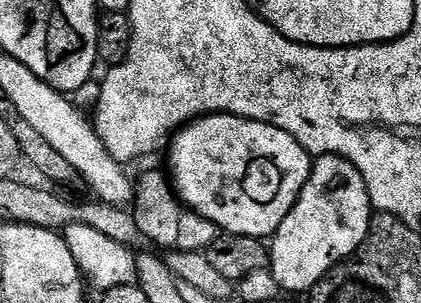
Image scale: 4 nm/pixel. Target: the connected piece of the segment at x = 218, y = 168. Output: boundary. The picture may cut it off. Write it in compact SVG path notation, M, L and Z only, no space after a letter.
M204 114L200 118L187 122L181 130L177 131L177 133L169 139L168 151L169 150L170 170L168 169L168 177L183 207L185 207L187 211L204 216L204 220L210 220L212 224L216 224L219 231L225 232L226 234L236 234L240 238L257 238L259 240L269 239L280 228L280 224L284 224L288 212L292 212L292 208L298 202L298 197L304 188L304 184L308 180L310 167L312 165L312 156L310 153L288 132L276 128L270 122L257 122L251 118L241 118L235 114Z

